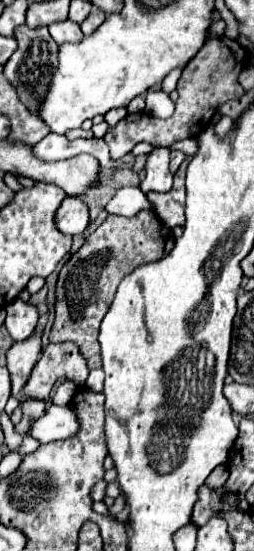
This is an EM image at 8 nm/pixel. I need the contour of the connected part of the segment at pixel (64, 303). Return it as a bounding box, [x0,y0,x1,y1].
[50,210,174,368]

